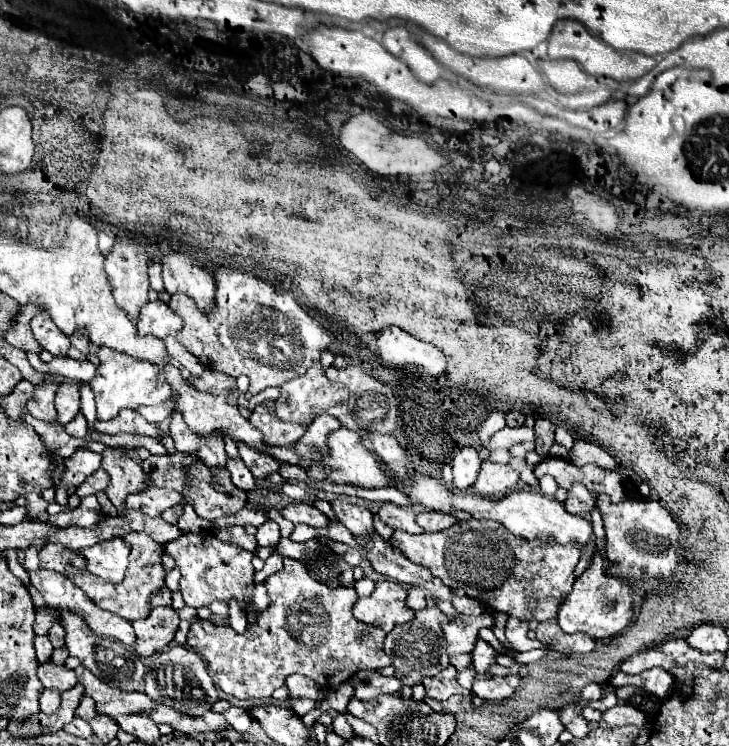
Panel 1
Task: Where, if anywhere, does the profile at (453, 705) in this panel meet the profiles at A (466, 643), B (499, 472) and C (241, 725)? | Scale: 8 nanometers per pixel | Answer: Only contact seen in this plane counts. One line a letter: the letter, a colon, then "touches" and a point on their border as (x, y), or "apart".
A: apart
B: apart
C: apart

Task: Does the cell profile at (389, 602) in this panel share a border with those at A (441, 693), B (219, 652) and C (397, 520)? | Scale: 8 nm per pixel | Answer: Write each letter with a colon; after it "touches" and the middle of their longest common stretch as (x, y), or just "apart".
A: apart
B: touches (362, 621)
C: apart

